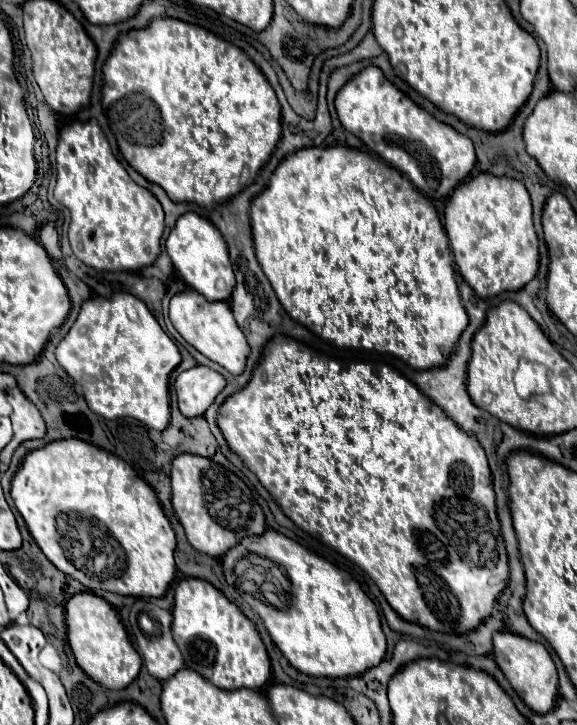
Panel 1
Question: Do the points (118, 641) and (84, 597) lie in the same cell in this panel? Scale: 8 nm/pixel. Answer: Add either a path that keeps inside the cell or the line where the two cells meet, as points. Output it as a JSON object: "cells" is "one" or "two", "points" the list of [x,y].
{"cells":"one","points":[[111,642]]}

